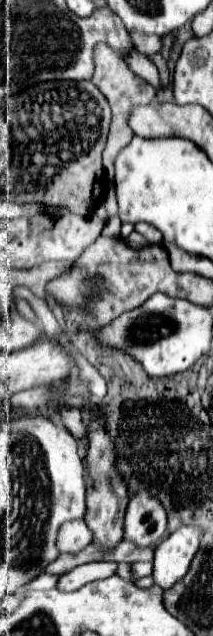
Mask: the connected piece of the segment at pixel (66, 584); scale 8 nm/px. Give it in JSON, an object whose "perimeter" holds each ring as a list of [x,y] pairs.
{"perimeter":[[[108,561],[108,563],[84,563],[84,565],[78,565],[74,567],[72,571],[60,575],[58,583],[56,583],[56,589],[62,589],[62,591],[74,591],[74,589],[80,589],[82,585],[94,581],[94,579],[104,579],[104,577],[110,577],[114,575],[118,569],[118,563],[114,561]]]}

